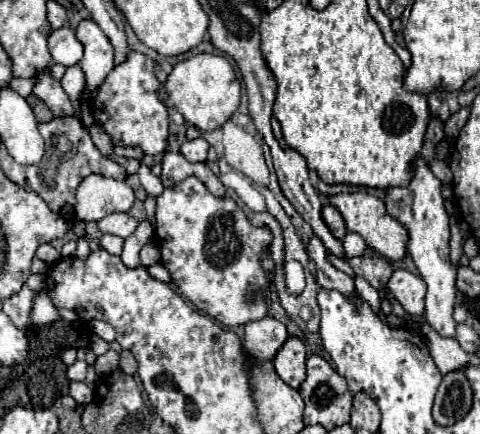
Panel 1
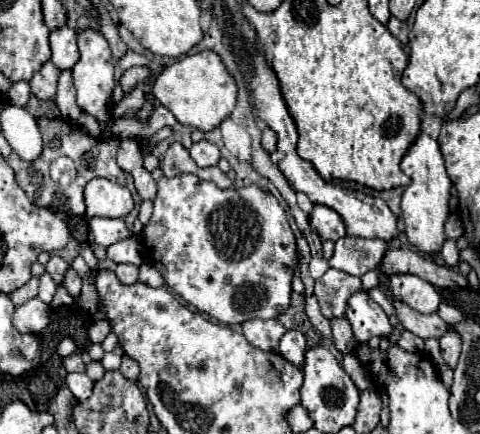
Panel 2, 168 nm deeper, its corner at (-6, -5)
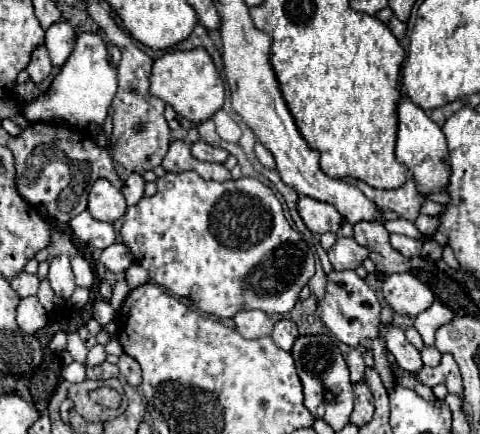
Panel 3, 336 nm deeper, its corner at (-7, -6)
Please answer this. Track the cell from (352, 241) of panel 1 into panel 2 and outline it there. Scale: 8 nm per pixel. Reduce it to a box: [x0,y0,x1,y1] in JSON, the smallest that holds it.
[328,237,388,277]

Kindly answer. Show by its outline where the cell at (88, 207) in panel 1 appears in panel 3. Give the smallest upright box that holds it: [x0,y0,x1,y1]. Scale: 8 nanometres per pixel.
[87,178,127,222]

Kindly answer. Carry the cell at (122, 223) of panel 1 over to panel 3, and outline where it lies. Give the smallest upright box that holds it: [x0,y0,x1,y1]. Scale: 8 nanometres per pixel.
[69,210,117,250]

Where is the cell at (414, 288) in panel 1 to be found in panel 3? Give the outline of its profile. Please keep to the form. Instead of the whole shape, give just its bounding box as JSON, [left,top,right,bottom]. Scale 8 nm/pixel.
[383,274,433,316]

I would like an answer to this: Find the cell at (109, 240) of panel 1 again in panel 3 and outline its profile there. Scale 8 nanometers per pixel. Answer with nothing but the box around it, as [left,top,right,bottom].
[101,242,135,274]

